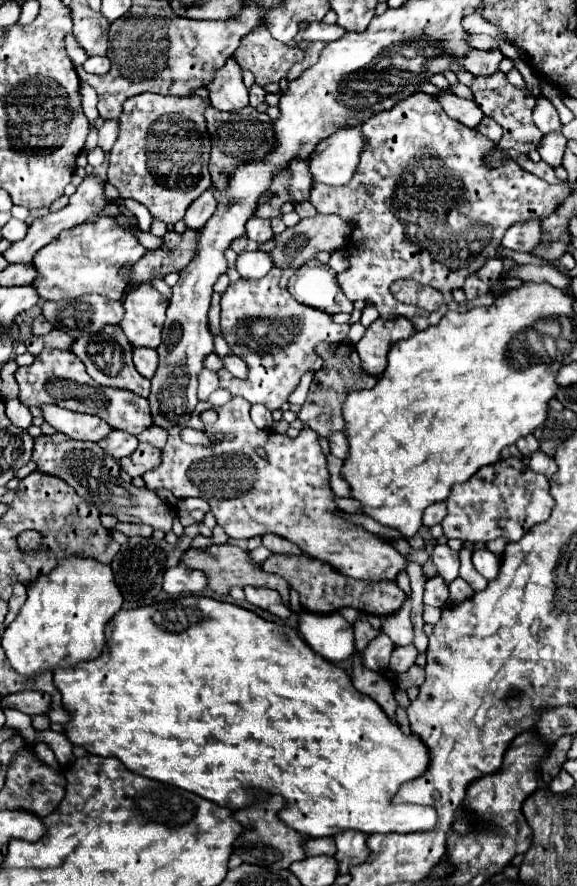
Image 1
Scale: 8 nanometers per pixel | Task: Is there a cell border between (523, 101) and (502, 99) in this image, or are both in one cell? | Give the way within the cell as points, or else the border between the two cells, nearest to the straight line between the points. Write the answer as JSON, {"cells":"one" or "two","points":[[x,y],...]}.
{"cells":"one","points":[[512,92]]}

